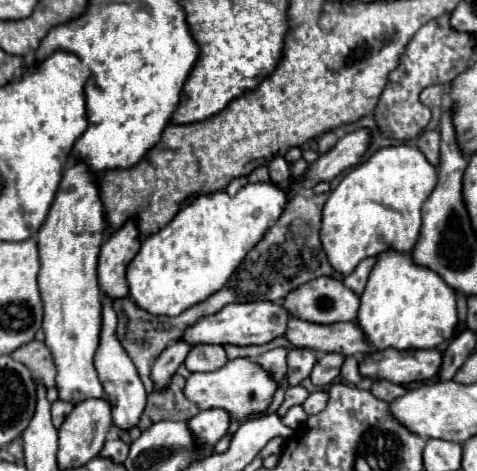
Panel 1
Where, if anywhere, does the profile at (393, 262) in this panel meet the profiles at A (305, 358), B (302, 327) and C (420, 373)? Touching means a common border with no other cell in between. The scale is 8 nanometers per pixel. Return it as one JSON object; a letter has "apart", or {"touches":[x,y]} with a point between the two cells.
{"A":"apart","B":{"touches":[363,337]},"C":{"touches":[405,349]}}

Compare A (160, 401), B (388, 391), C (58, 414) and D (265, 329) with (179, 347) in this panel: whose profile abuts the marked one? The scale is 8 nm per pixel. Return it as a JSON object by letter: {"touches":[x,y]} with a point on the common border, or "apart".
{"A":{"touches":[168,386]},"B":"apart","C":"apart","D":{"touches":[186,342]}}

